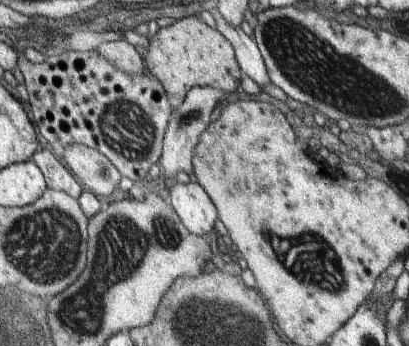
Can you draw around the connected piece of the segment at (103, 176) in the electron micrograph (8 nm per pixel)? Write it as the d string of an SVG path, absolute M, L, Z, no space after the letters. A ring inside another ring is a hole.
M74 144L63 149L61 159L78 181L96 195L110 195L120 185L122 172L96 148Z

